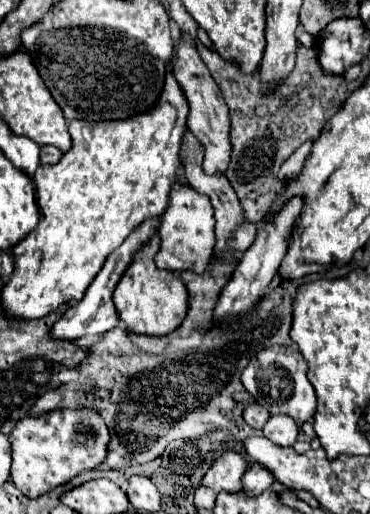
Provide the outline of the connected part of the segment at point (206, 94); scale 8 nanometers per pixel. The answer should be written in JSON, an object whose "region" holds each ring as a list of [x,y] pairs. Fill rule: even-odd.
{"region":[[[181,34],[179,46],[177,46],[177,56],[175,56],[175,68],[173,76],[179,82],[187,102],[189,102],[189,114],[187,114],[187,128],[201,140],[205,146],[205,160],[203,160],[203,170],[207,174],[215,172],[225,172],[229,158],[231,158],[231,146],[229,146],[229,108],[225,100],[221,98],[219,86],[213,82],[207,66],[201,62],[195,40],[189,34]]]}

